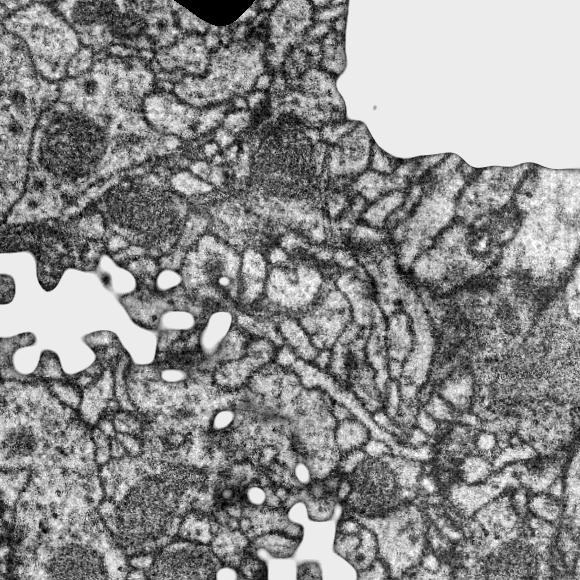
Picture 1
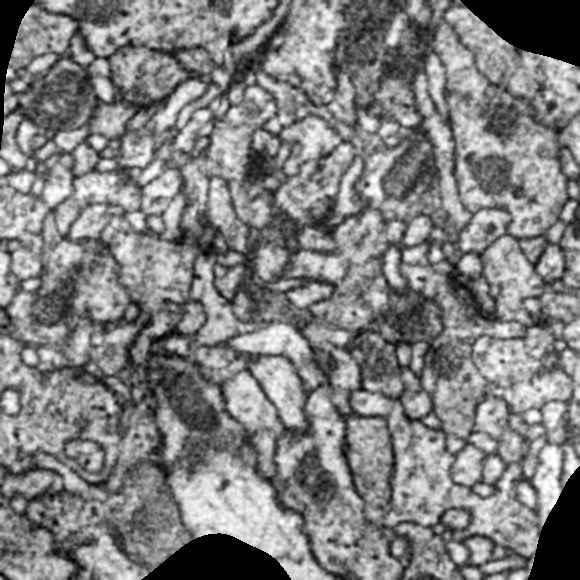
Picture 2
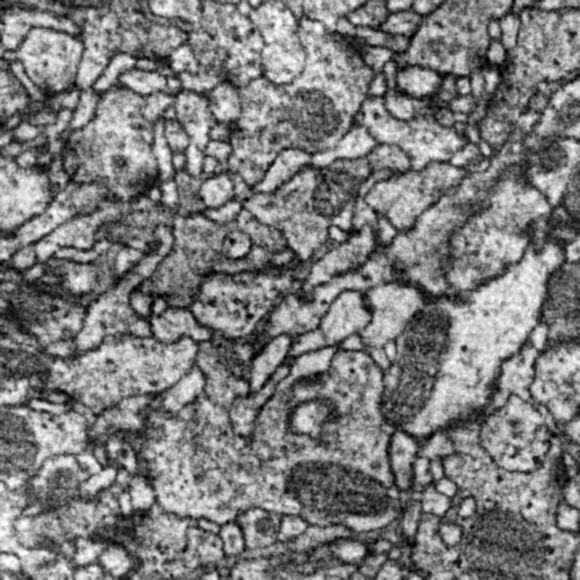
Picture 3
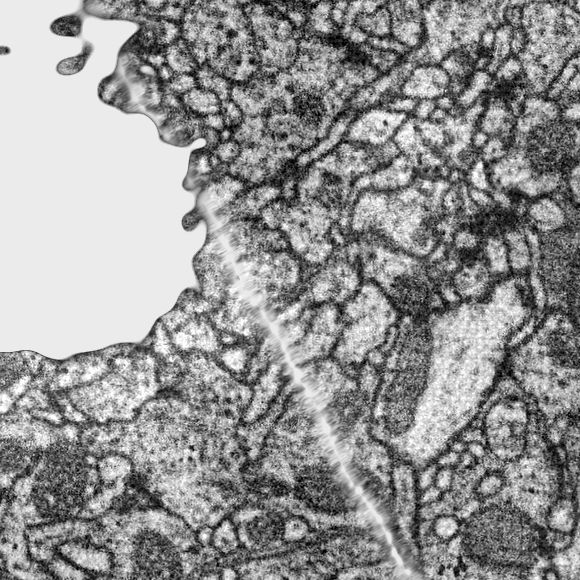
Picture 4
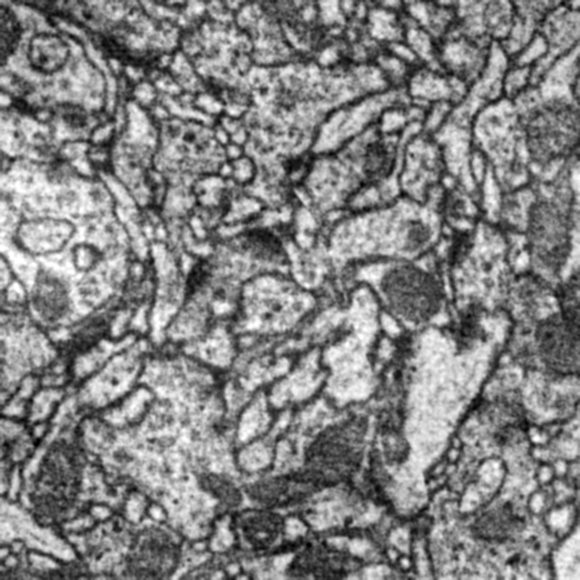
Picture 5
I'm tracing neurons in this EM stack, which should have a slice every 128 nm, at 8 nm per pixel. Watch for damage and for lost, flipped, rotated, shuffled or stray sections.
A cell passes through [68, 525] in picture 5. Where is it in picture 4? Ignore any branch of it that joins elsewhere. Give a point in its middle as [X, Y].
[116, 473]

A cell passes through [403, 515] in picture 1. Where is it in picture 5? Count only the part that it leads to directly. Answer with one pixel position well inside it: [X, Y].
[178, 455]

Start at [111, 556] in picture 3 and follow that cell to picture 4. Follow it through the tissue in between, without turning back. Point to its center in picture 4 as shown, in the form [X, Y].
[98, 560]

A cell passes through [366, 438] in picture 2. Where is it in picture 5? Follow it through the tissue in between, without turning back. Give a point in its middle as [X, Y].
[409, 229]

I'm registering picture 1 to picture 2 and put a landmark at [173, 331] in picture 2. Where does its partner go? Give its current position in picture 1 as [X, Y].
[381, 383]

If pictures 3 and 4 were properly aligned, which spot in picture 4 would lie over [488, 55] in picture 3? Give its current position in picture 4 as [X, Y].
[485, 49]

